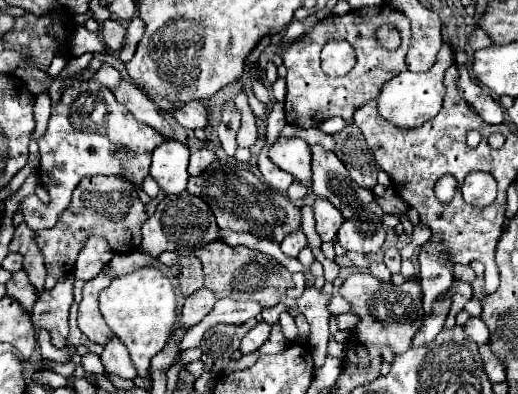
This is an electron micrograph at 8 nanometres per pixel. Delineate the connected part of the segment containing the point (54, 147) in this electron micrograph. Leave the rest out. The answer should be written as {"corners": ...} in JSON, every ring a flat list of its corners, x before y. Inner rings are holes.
{"corners":[[111,91,99,93,99,99,61,99,51,111,47,133,39,139,41,185,47,187,51,203,43,205,39,197,27,197,19,205,23,221,33,231,55,227,59,215,71,203,73,189,89,175,125,175,141,187,143,177,149,173,151,153,163,141,165,137,157,135,151,127,141,125]]}

